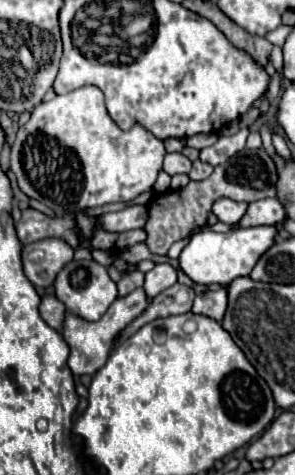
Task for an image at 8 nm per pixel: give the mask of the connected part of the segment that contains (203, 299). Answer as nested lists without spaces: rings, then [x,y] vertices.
[[[207,290],[203,294],[195,296],[195,304],[193,304],[193,314],[203,314],[211,320],[221,322],[223,314],[227,308],[227,290]]]

